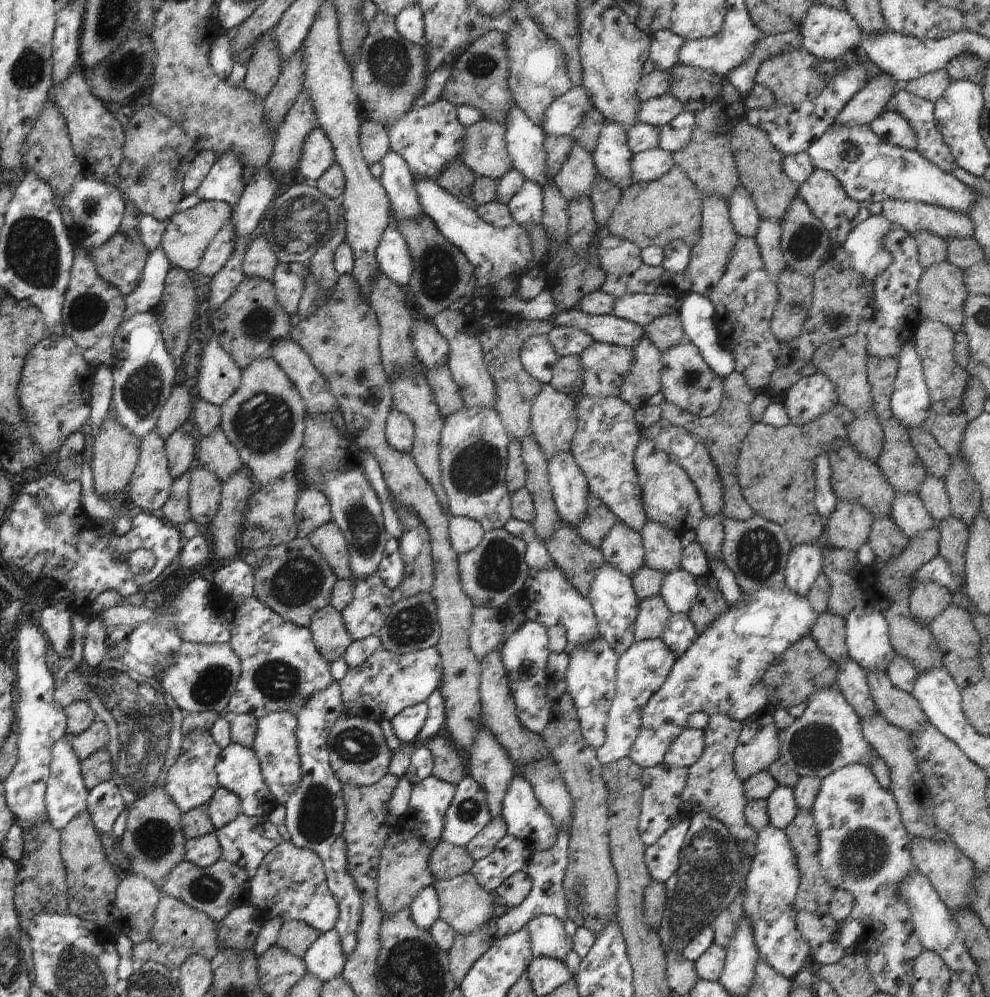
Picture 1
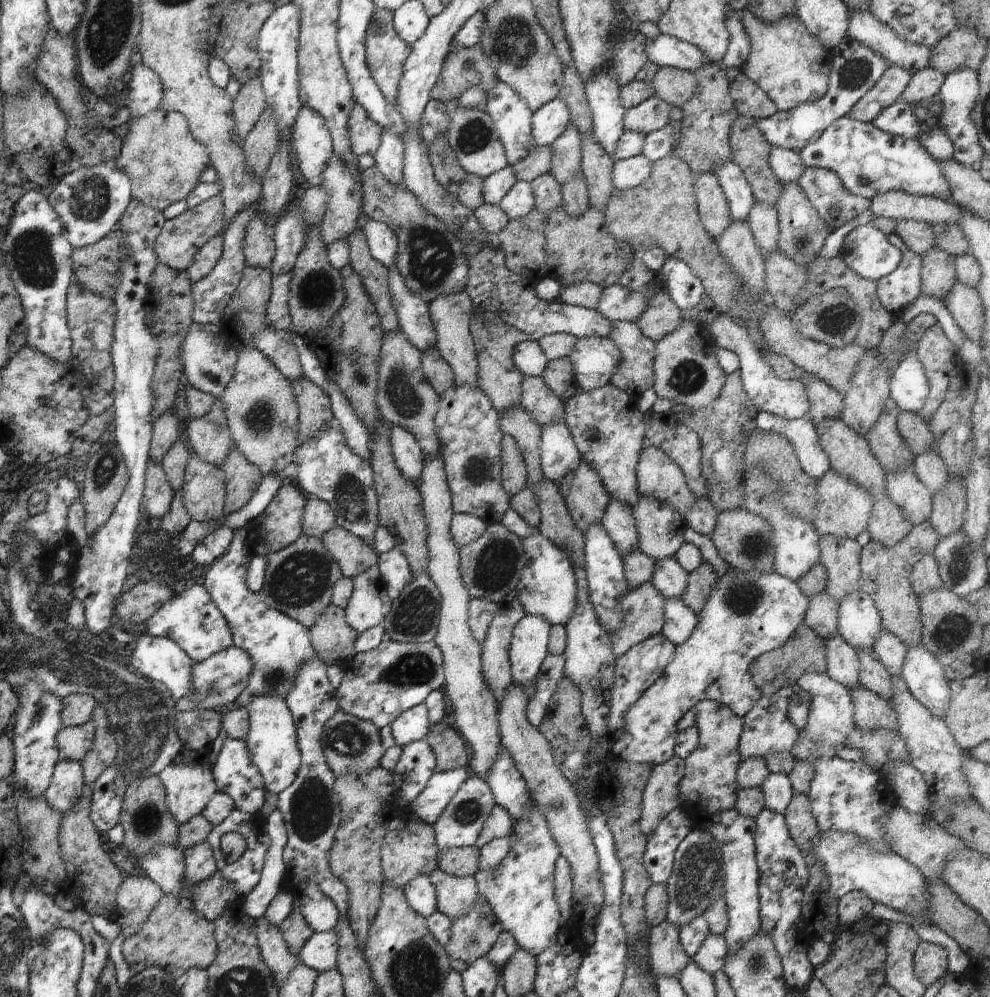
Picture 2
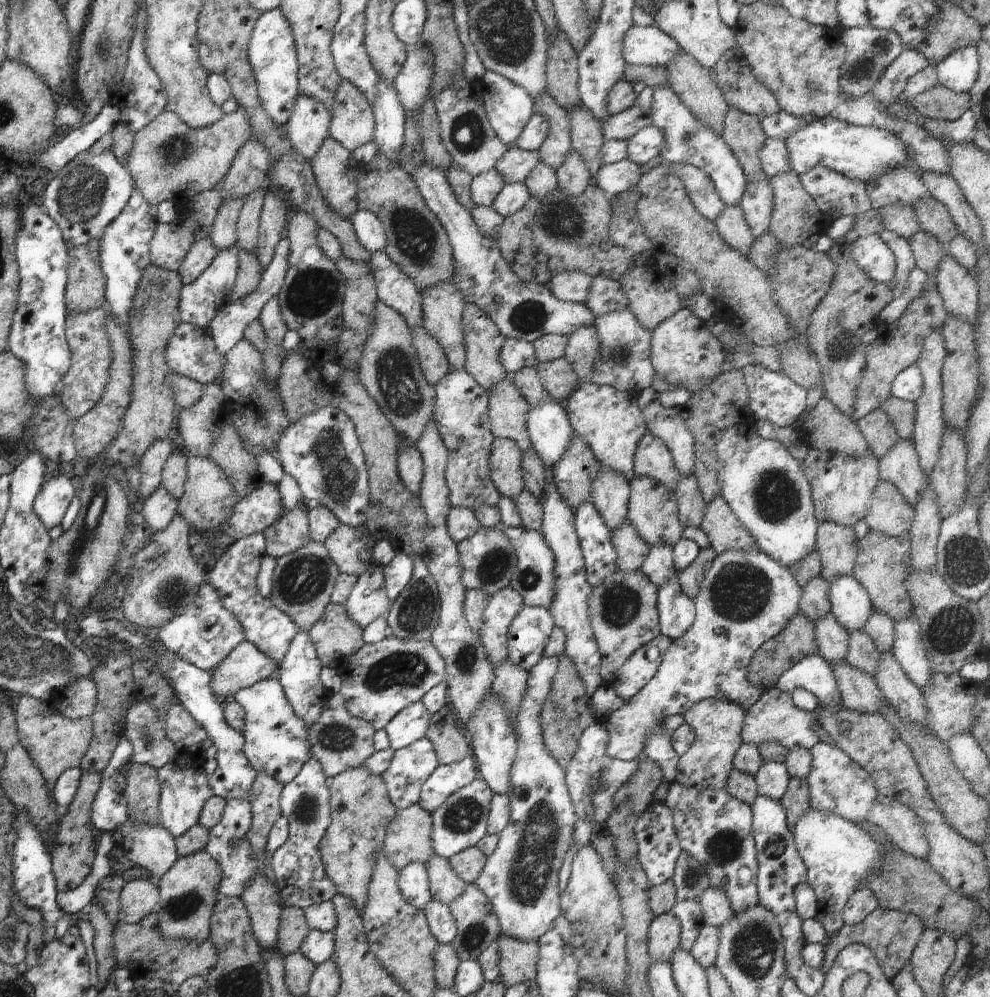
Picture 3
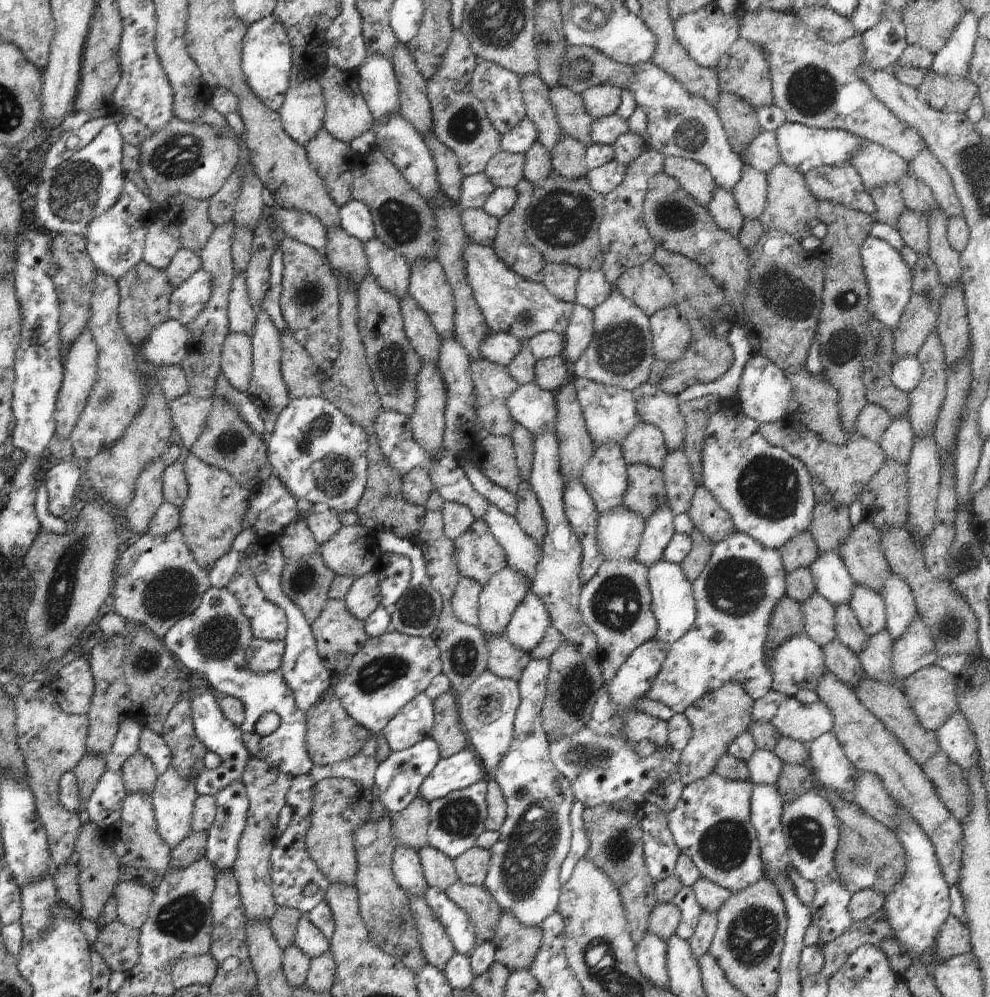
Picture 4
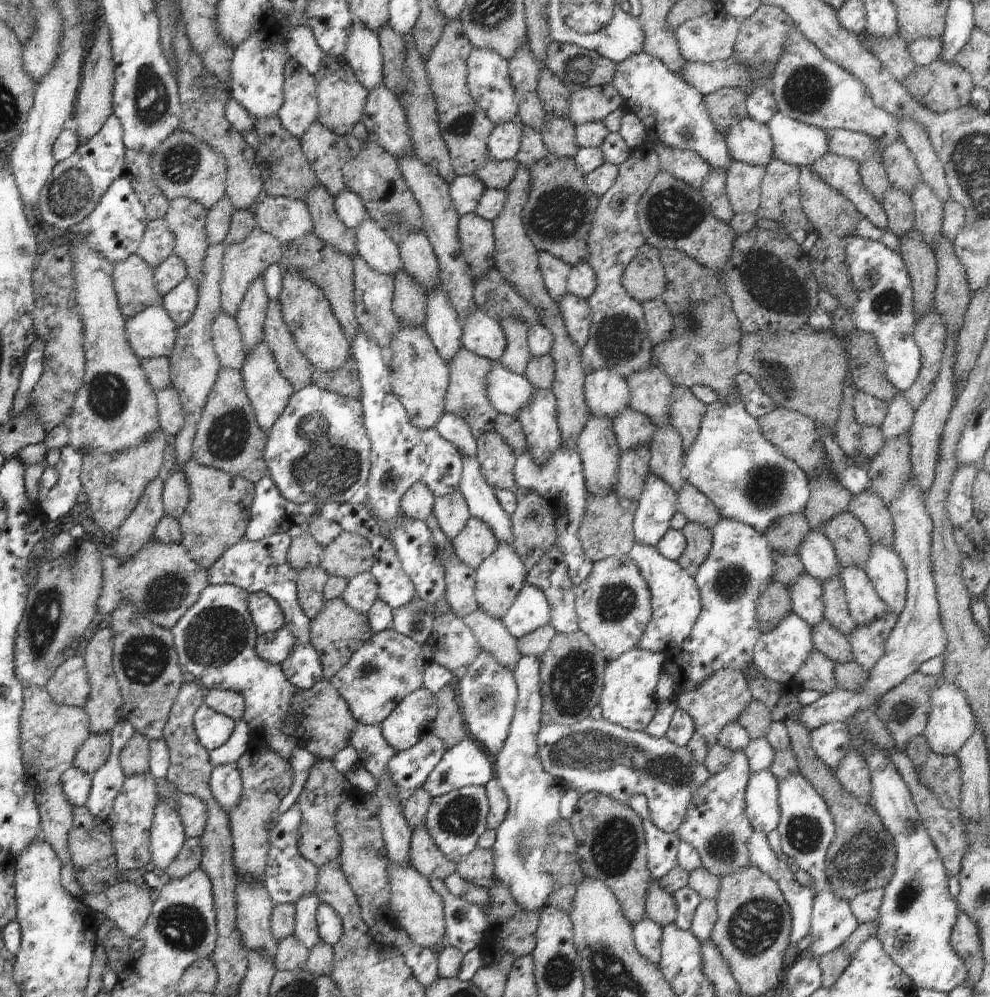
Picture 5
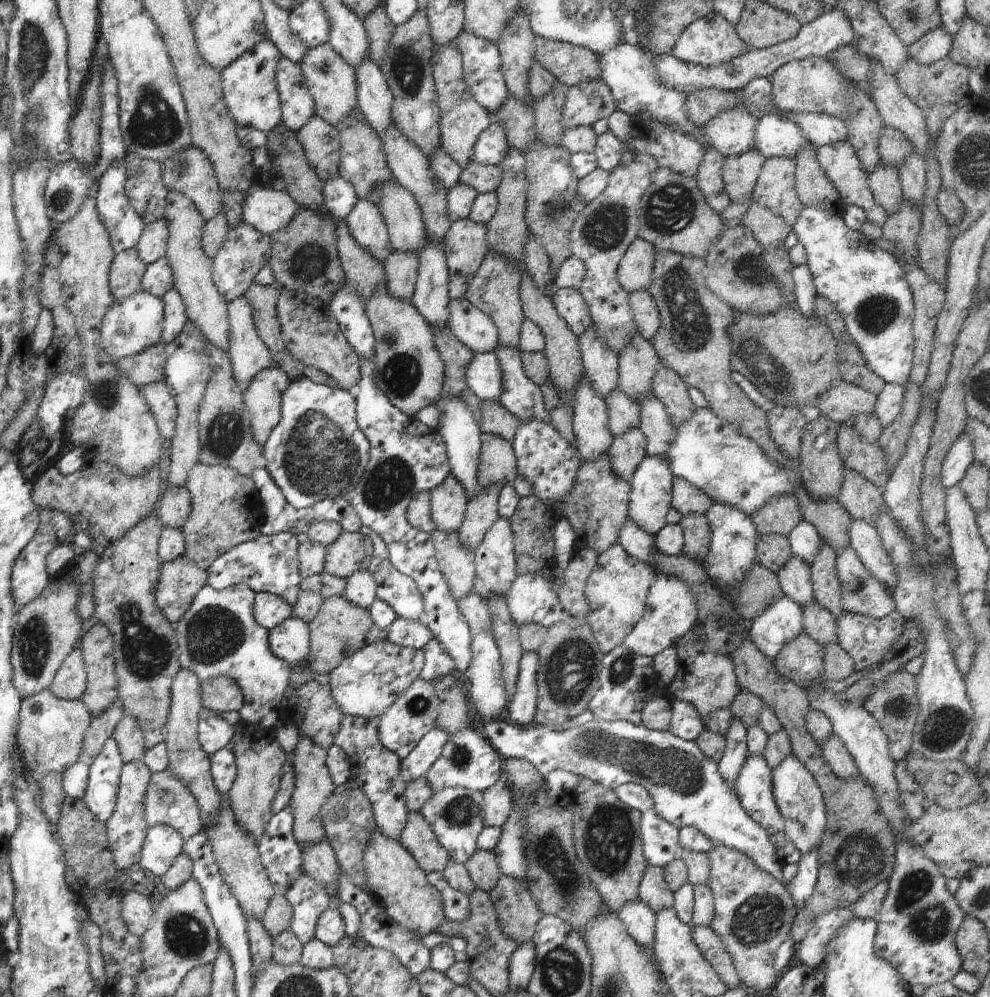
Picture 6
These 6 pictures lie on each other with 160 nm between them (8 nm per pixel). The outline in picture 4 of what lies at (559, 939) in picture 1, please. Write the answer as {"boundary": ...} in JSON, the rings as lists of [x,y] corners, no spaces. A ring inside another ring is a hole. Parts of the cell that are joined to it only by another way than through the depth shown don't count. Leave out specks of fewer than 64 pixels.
{"boundary":[[[530,659],[518,680],[519,705],[513,722],[513,739],[492,776],[504,795],[507,815],[504,824],[498,830],[498,842],[489,850],[491,861],[482,884],[498,903],[501,912],[510,913],[515,920],[527,927],[540,926],[547,916],[557,911],[561,895],[559,872],[571,847],[572,829],[569,814],[576,802],[570,782],[554,768],[550,760],[550,741],[542,729],[541,710],[546,696],[549,670],[549,659]]]}

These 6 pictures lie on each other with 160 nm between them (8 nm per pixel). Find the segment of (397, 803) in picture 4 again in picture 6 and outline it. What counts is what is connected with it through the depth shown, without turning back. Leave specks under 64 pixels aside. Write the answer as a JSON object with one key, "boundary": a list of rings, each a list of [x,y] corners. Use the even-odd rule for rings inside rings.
{"boundary":[[[438,728],[425,734],[414,750],[405,759],[401,759],[401,775],[406,784],[424,777],[432,764],[438,760],[444,745],[450,740],[450,735]]]}

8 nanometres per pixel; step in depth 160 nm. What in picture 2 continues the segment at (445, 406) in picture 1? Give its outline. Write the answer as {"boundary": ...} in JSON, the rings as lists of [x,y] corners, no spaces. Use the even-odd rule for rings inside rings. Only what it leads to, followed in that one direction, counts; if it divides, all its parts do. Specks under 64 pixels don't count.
{"boundary":[[[436,348],[428,349],[422,354],[421,365],[425,378],[441,397],[450,387],[456,386],[453,370]]]}

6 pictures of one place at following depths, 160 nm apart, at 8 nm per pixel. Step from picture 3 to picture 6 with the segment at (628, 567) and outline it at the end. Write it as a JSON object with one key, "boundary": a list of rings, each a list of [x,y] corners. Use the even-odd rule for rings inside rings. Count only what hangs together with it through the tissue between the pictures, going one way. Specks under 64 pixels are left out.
{"boundary":[[[597,455],[592,461],[581,459],[580,464],[570,494],[563,499],[560,505],[556,504],[554,508],[556,508],[557,515],[566,517],[572,525],[576,535],[575,549],[588,546],[588,548],[600,554],[608,550],[612,545],[619,544],[621,528],[629,518],[631,484],[614,474],[607,455]]]}

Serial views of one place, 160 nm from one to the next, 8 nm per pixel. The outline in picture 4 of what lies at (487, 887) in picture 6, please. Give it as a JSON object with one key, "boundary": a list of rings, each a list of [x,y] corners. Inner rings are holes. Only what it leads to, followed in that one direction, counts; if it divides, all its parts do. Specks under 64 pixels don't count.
{"boundary":[[[474,846],[454,859],[457,877],[467,885],[482,885],[490,861],[491,852],[489,850]]]}

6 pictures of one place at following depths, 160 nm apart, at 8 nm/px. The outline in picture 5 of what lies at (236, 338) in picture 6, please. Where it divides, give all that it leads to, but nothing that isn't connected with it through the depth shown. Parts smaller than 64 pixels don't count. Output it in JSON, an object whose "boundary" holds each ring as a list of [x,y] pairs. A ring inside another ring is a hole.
{"boundary":[[[263,274],[254,279],[234,317],[241,332],[246,354],[263,340],[263,324],[269,303]]]}

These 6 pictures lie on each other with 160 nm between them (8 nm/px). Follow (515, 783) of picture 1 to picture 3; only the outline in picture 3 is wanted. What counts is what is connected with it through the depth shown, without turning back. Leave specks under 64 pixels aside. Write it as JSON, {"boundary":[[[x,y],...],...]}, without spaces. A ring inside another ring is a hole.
{"boundary":[[[493,690],[485,696],[481,706],[474,711],[472,718],[469,718],[469,723],[464,728],[468,730],[472,755],[478,764],[482,778],[494,794],[508,796],[511,789],[509,770],[516,758],[517,736],[514,734],[514,728],[509,725],[505,706]]]}

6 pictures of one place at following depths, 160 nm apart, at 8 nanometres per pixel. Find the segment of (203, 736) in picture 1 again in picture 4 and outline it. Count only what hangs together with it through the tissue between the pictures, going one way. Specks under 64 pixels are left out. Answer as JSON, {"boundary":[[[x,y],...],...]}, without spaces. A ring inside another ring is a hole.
{"boundary":[[[170,765],[164,774],[157,776],[155,789],[151,792],[151,801],[153,804],[158,832],[163,838],[165,845],[171,850],[180,844],[191,833],[192,813],[194,810],[194,801],[198,798],[195,789],[196,779],[184,778],[175,771]]]}

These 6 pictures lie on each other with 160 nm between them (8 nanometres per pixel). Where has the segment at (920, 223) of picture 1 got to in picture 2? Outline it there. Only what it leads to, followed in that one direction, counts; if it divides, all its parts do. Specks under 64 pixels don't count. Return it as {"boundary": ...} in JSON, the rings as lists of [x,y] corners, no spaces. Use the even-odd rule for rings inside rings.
{"boundary":[[[890,191],[876,195],[871,200],[870,210],[876,217],[894,218],[898,221],[918,221],[939,225],[960,225],[962,211],[959,205],[934,197],[918,197],[904,191]]]}

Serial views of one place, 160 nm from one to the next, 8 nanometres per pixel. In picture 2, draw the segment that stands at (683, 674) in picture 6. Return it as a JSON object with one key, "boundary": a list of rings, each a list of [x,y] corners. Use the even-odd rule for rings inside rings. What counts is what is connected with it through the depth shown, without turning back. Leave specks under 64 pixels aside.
{"boundary":[[[704,699],[696,704],[696,728],[699,730],[698,748],[684,760],[685,771],[679,784],[680,796],[694,807],[707,805],[714,815],[724,810],[734,809],[737,792],[737,768],[742,761],[739,753],[739,738],[743,731],[743,717],[734,714],[731,708],[718,701]]]}

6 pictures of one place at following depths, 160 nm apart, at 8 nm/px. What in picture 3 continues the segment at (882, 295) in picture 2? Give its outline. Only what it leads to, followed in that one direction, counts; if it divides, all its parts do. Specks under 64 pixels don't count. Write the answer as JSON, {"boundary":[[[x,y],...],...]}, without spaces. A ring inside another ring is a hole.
{"boundary":[[[884,230],[878,236],[893,250],[896,257],[896,270],[893,285],[889,288],[894,298],[899,297],[909,284],[909,274],[915,269],[914,258],[909,242],[895,232]]]}

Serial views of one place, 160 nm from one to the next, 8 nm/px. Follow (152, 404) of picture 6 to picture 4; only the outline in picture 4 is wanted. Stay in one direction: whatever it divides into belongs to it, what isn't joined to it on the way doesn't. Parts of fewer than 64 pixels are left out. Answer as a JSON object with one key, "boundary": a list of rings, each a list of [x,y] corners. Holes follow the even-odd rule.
{"boundary":[[[188,392],[180,398],[167,401],[173,426],[180,434],[185,452],[190,452],[194,441],[202,432],[206,417],[213,409],[213,398],[214,395],[206,398],[195,397]]]}

